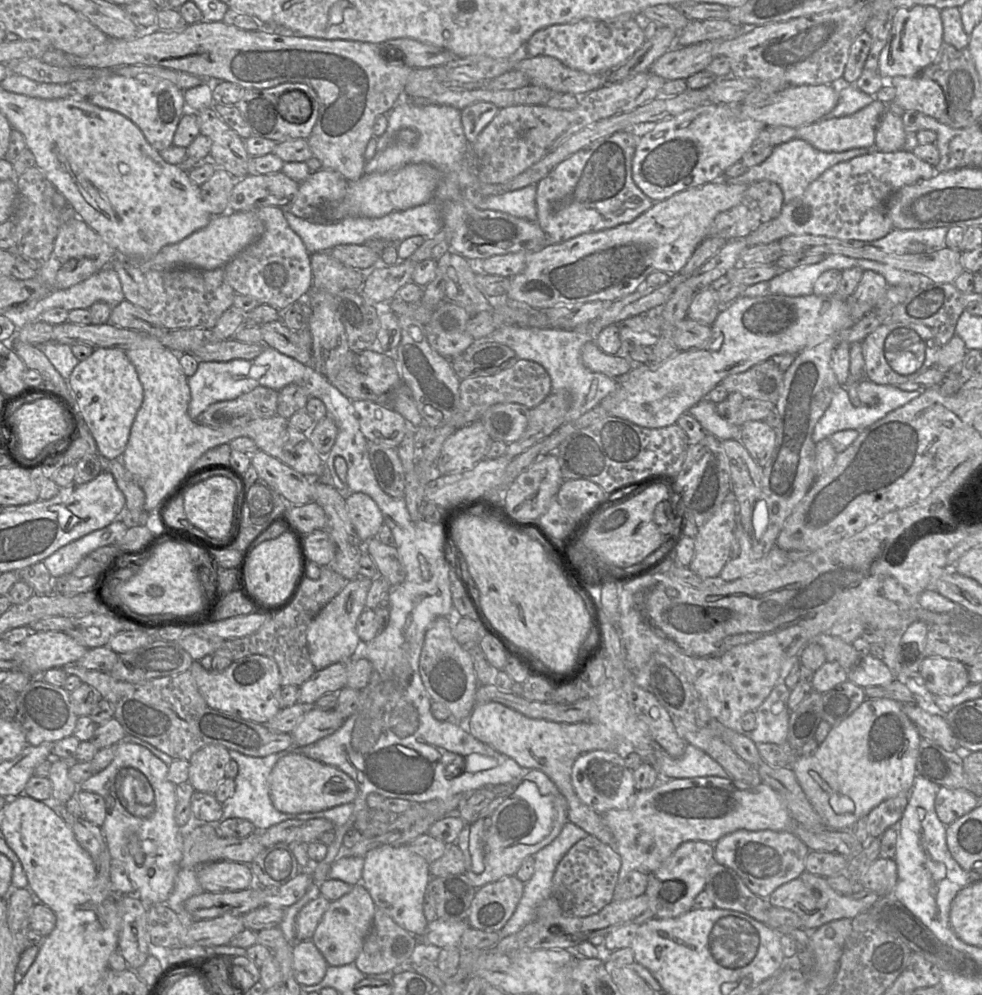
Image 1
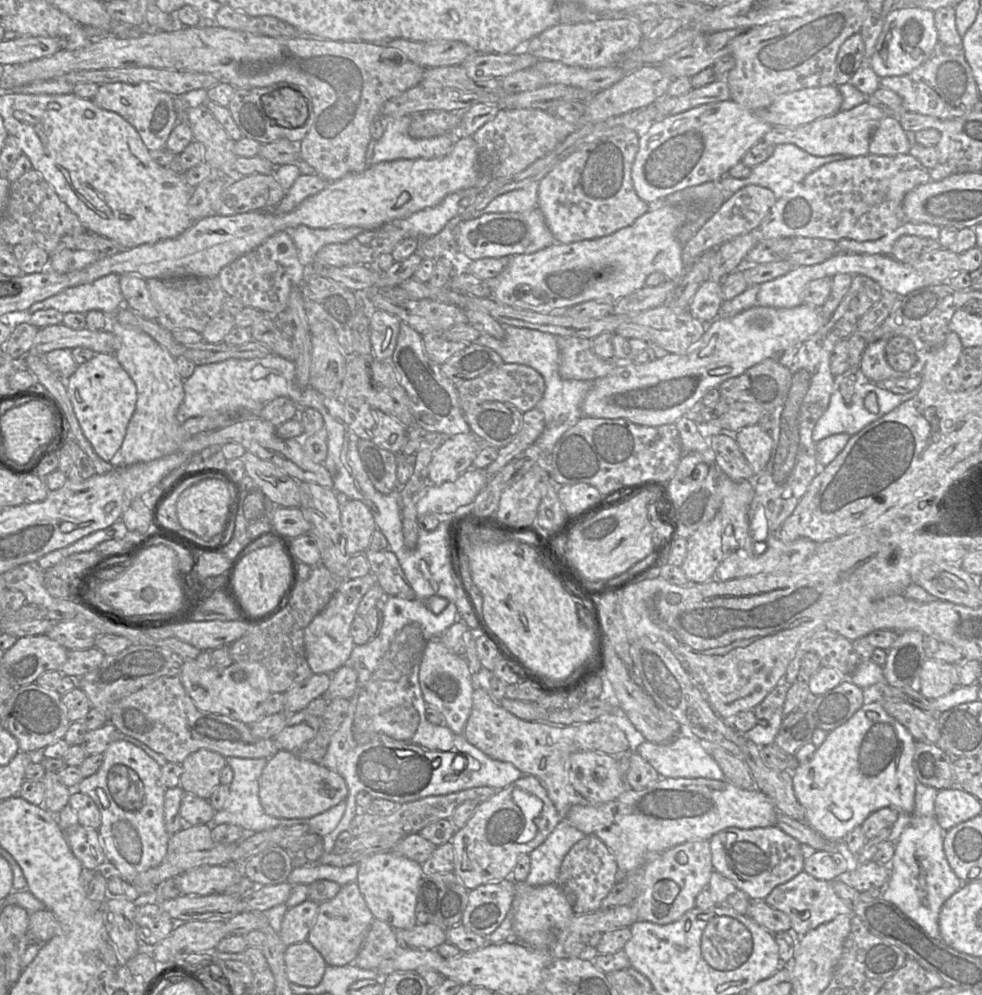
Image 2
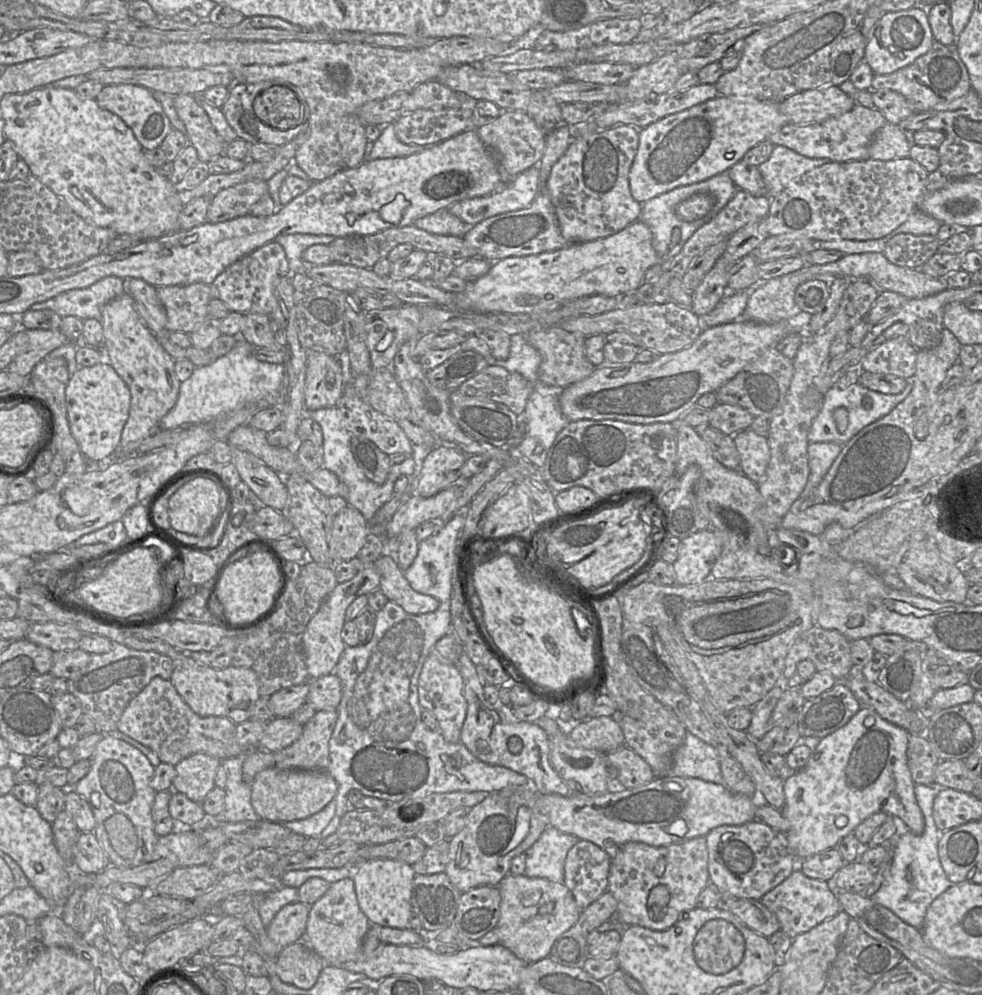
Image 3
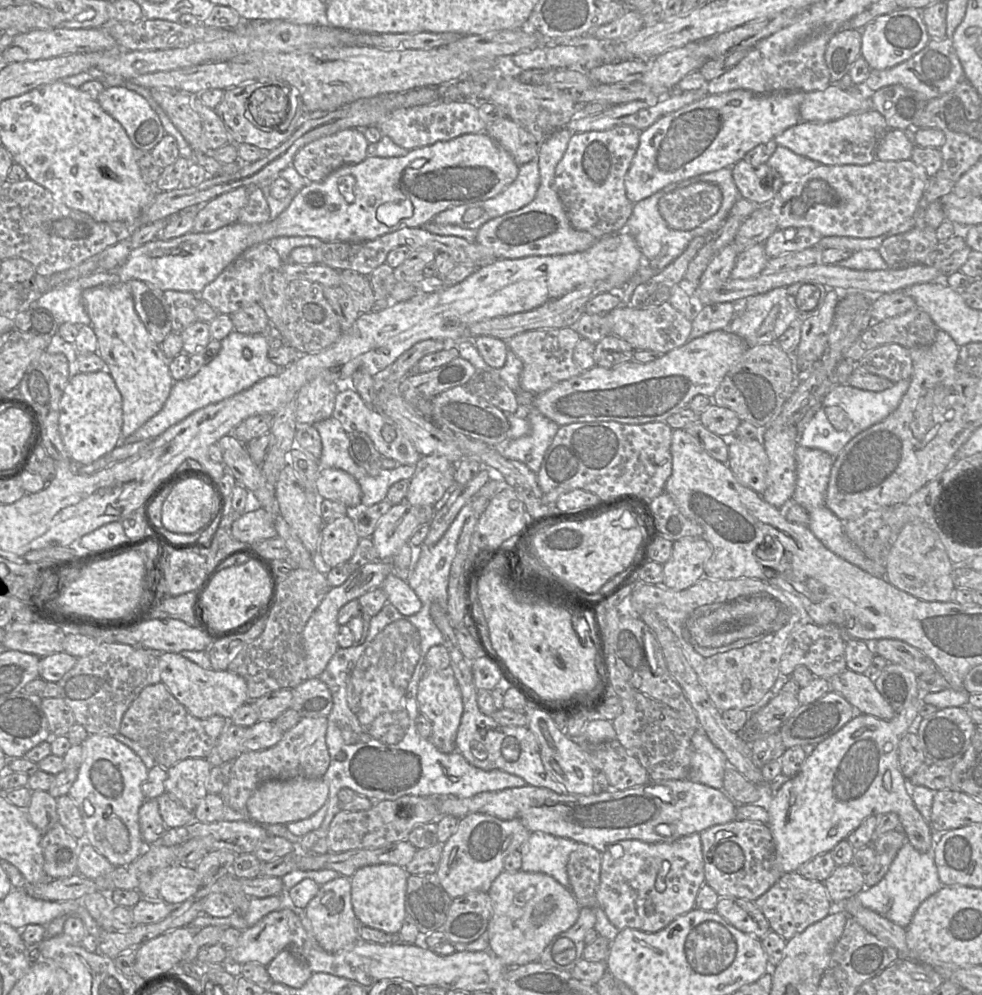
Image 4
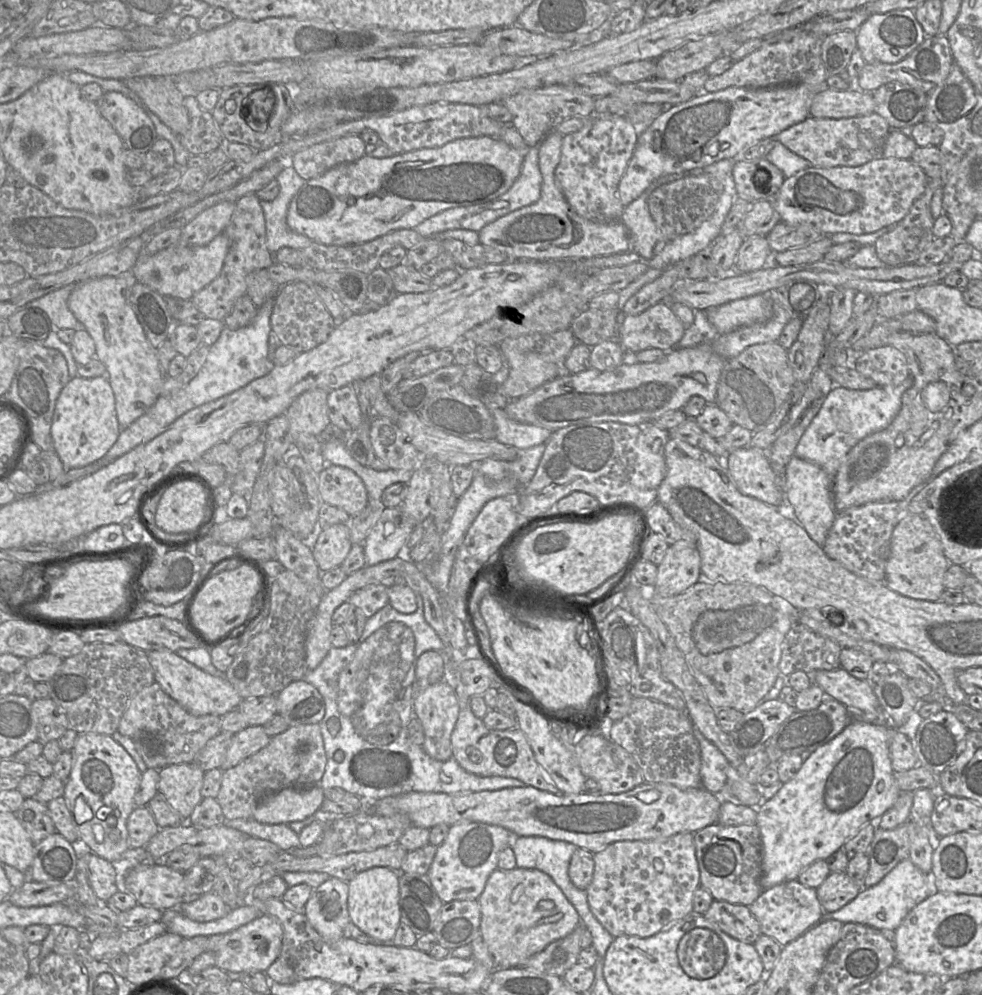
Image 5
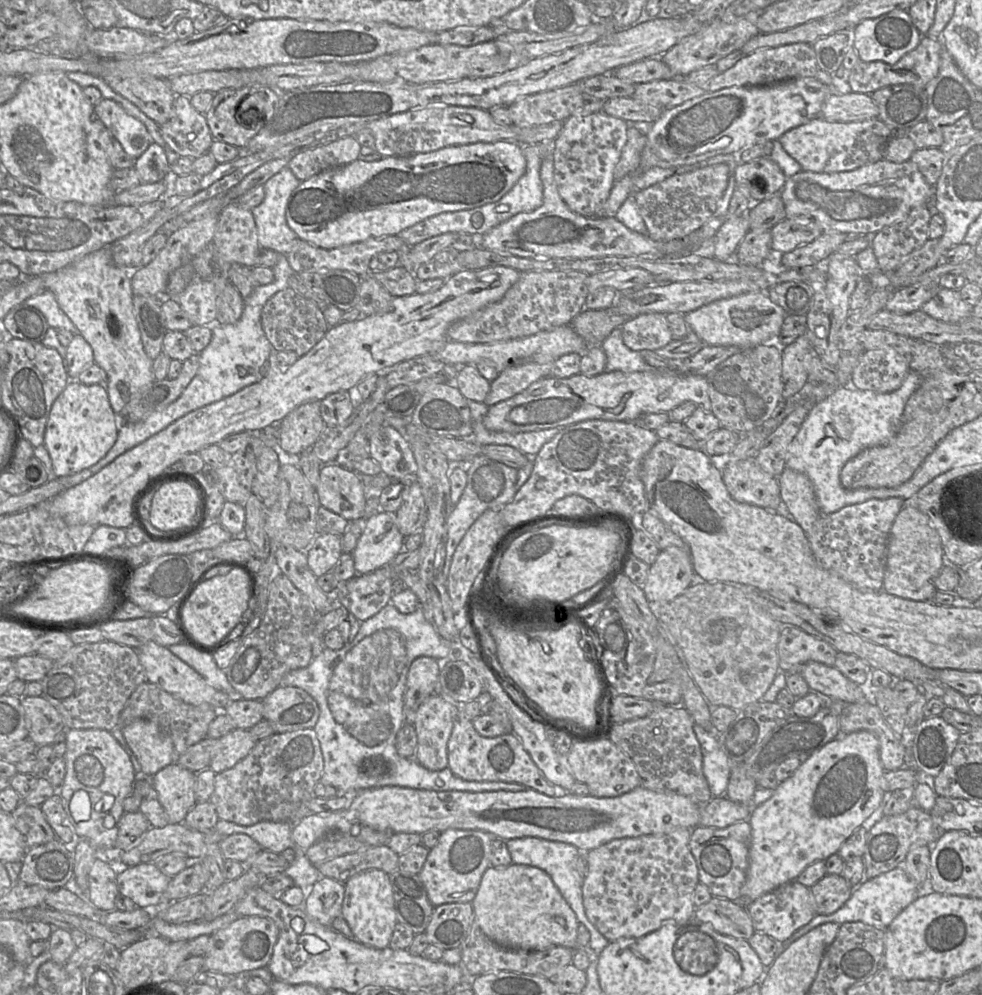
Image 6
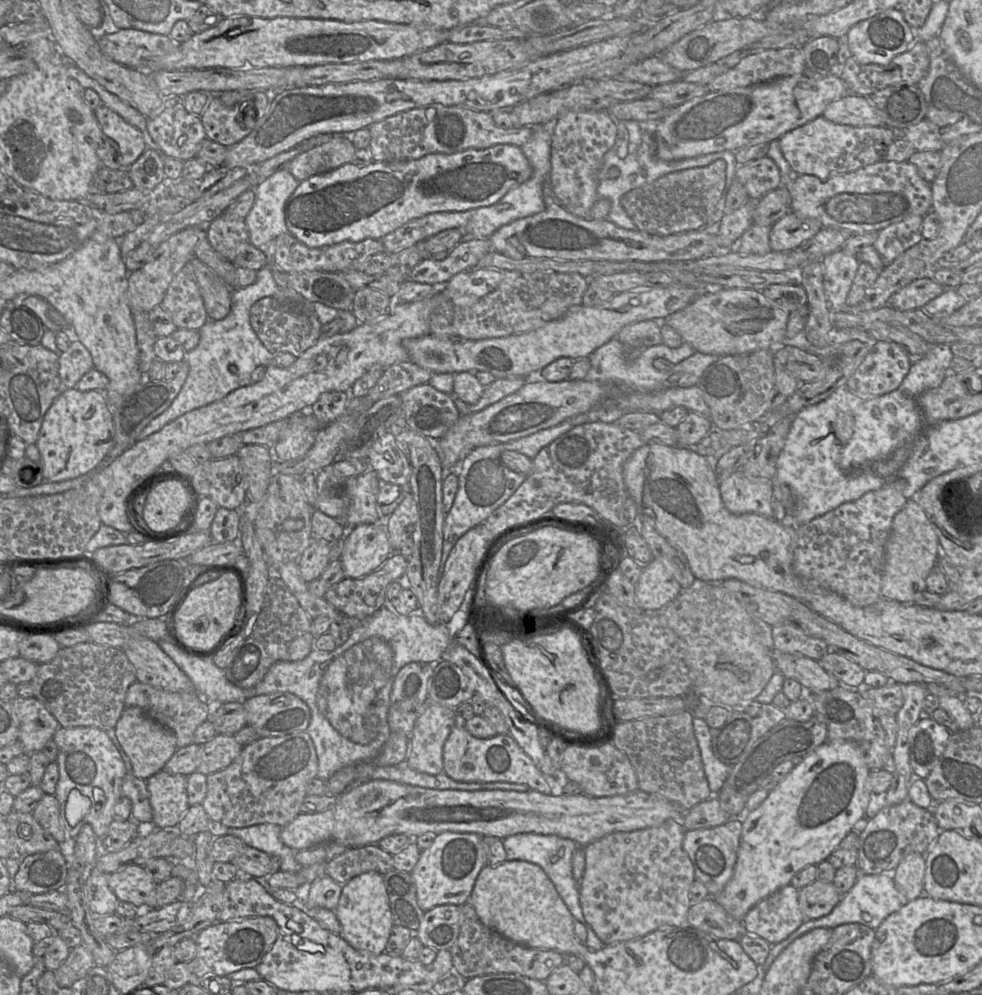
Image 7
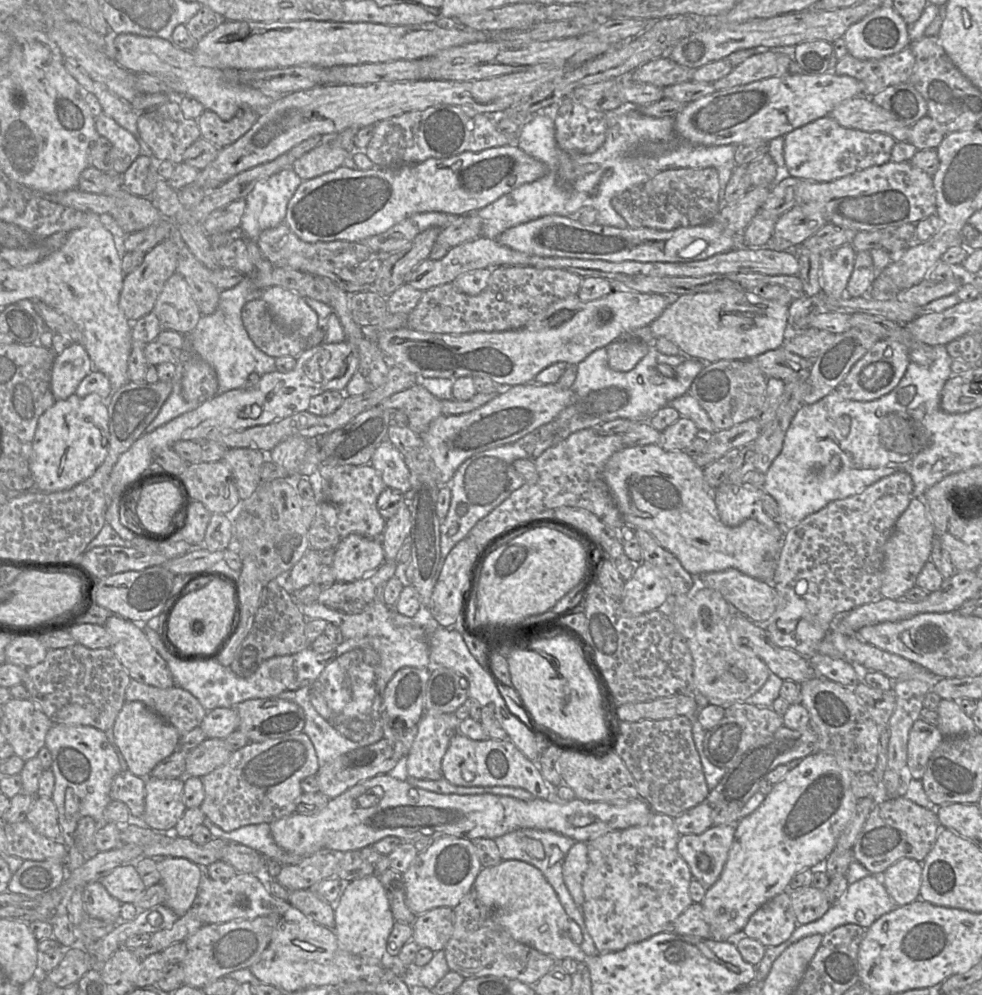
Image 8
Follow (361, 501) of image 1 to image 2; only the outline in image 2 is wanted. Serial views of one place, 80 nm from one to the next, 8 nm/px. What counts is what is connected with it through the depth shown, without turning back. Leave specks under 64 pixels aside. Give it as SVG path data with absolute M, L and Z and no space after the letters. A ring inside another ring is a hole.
M348 499L341 506L341 528L348 555L364 553L377 529L369 507L359 500Z

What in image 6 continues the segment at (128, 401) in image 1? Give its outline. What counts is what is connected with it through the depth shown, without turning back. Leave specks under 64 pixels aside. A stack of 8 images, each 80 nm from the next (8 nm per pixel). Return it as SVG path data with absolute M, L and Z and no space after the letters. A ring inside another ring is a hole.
M70 380L54 401L44 435L56 477L68 476L96 464L112 448L118 437L119 418L113 411L105 384L84 385Z

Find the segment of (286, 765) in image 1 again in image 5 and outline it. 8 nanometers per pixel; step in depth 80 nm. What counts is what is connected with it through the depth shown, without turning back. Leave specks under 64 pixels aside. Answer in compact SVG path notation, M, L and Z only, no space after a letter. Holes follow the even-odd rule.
M320 785L304 789L286 788L262 799L252 819L262 824L302 821L314 815L324 799L324 789Z

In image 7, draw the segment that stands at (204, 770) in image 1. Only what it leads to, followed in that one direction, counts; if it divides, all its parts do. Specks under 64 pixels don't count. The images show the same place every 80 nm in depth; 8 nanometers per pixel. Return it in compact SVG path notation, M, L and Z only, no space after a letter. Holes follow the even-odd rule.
M164 770L146 780L152 807L152 823L157 829L175 829L190 807L187 777Z

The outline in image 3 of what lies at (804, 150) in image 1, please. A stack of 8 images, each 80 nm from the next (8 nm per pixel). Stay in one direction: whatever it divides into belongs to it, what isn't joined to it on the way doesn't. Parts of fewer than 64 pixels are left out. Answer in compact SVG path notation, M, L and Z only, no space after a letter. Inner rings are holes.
M783 145L774 146L769 159L758 165L770 199L779 195L803 174L832 162L827 158L809 158Z

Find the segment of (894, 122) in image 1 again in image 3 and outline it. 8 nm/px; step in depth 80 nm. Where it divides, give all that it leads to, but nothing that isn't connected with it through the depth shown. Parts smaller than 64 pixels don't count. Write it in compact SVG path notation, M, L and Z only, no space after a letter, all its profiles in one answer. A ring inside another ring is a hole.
M887 122L872 139L869 157L882 161L906 158L910 148L904 131L898 125Z

